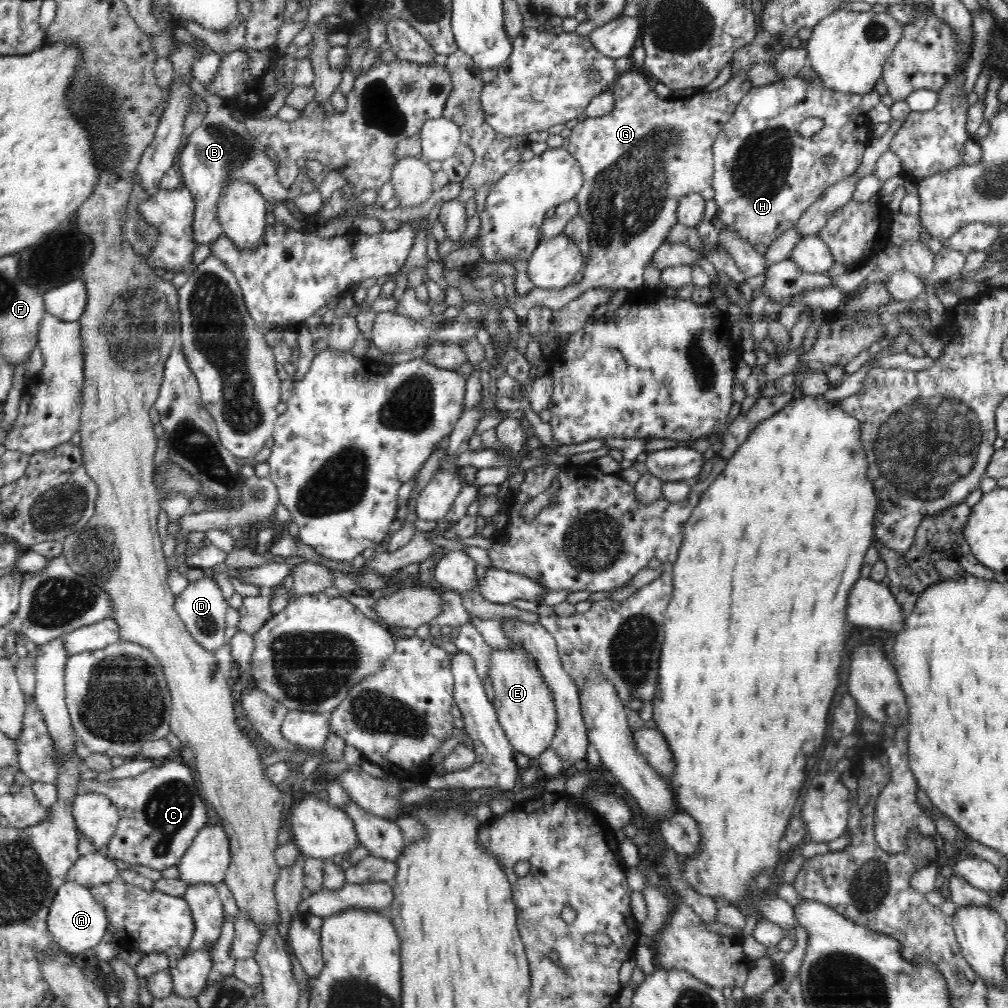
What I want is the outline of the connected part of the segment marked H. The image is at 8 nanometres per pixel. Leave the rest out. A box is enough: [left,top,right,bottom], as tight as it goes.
[711,76,873,245]

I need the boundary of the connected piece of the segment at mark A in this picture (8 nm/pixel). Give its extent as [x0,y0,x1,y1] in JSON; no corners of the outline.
[47,881,108,956]

